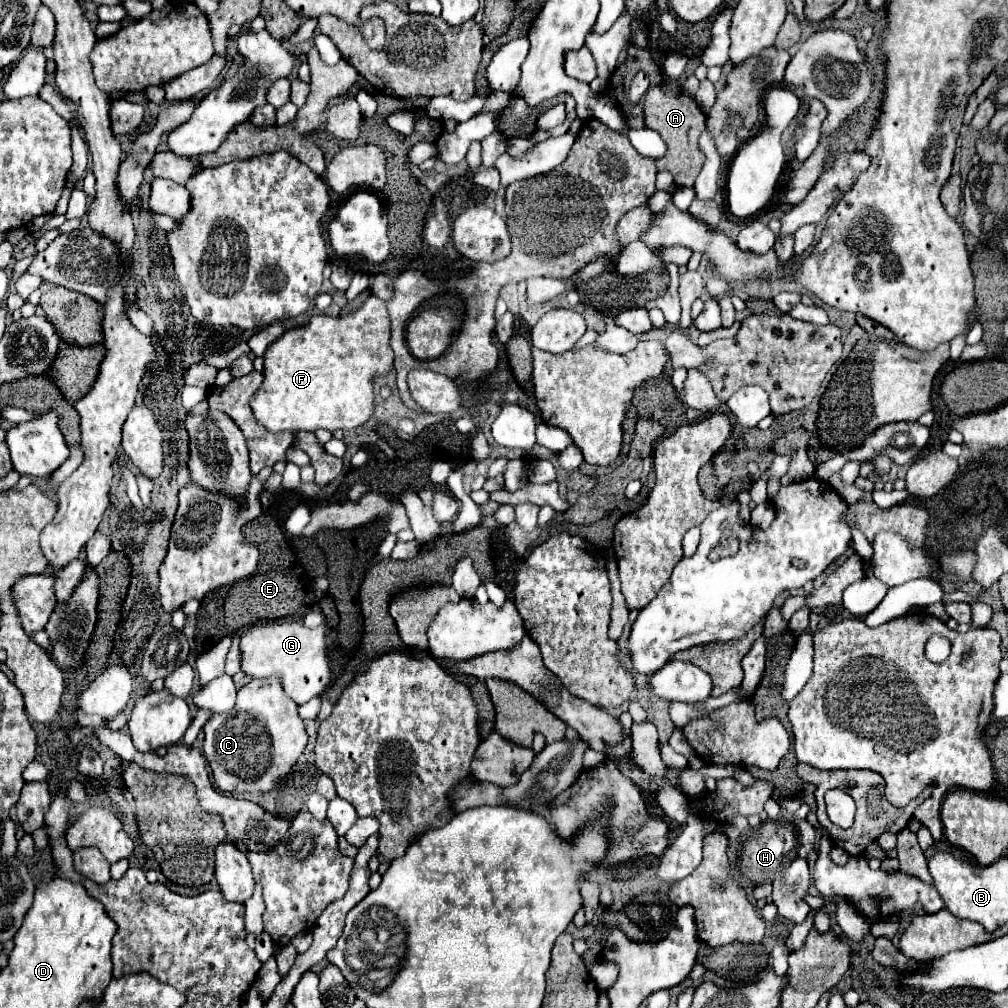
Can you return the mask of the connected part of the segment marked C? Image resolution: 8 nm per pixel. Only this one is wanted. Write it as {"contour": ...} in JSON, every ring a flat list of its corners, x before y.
{"contour":[[278,676,252,680,238,690,236,706,230,712,214,714,204,724,202,752,212,768,218,790,230,794,268,792,296,764,308,742,298,704,284,694]]}

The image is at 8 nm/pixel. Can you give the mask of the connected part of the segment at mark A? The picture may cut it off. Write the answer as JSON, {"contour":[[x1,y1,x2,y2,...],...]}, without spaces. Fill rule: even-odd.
{"contour":[[654,86,644,96,644,124,646,128,656,130,668,146,666,154,656,158,656,168,670,170,676,186,692,186,704,164,704,154,698,150,698,136,706,124,706,116,698,108,696,100,688,94,670,96,662,90,662,86]]}

